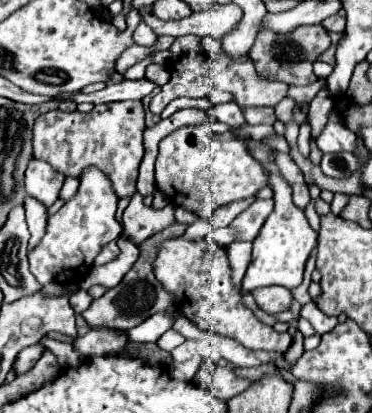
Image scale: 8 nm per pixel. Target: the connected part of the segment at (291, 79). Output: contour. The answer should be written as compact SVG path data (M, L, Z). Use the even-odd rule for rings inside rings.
M305 25L287 35L261 31L255 39L255 45L249 57L255 69L267 79L283 81L287 85L311 85L317 81L311 63L315 61L315 55L321 55L329 45L331 45L331 39L327 31L323 29L323 25Z

